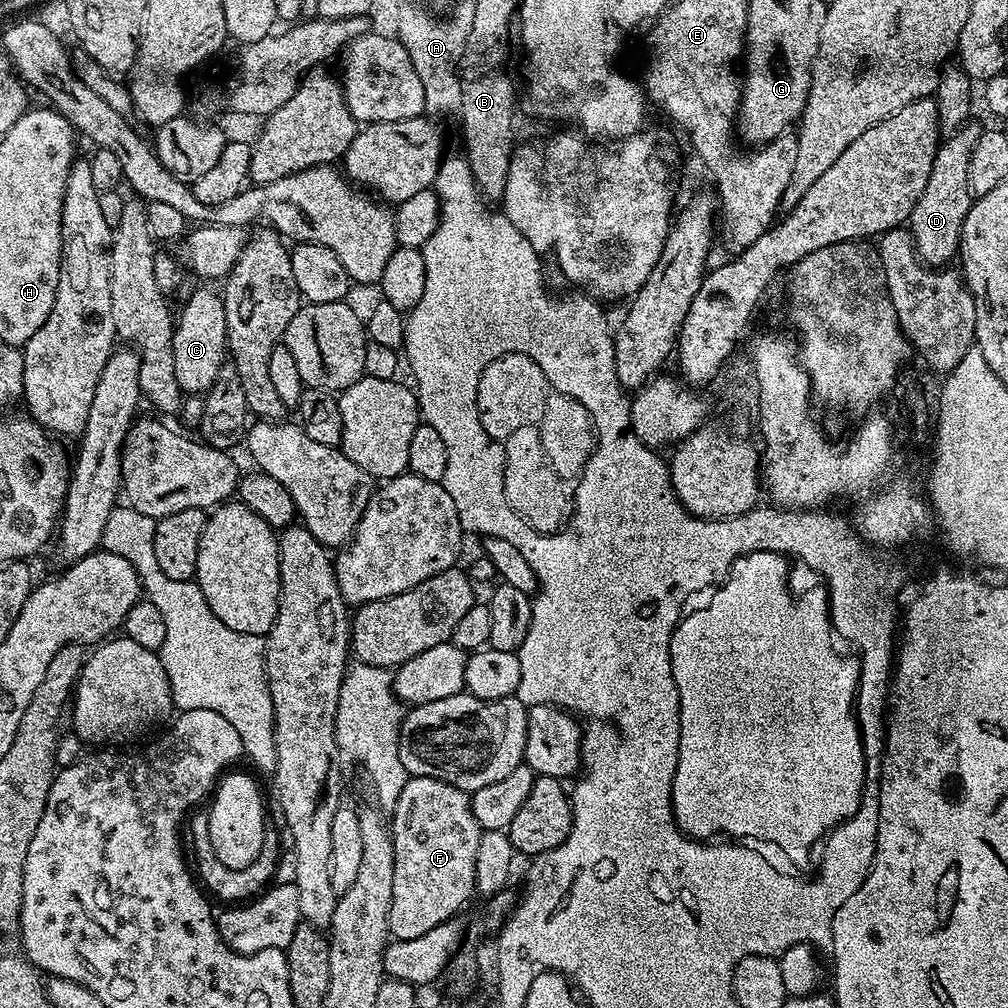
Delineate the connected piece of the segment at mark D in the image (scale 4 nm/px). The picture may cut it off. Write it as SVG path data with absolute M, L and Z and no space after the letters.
M968 122L957 132L941 139L936 149L934 166L930 166L930 178L926 178L926 190L922 190L922 198L909 214L906 227L912 234L912 245L922 263L937 270L957 259L960 250L960 235L966 222L966 214L972 209L974 199L970 190L970 154L978 142L981 125Z

